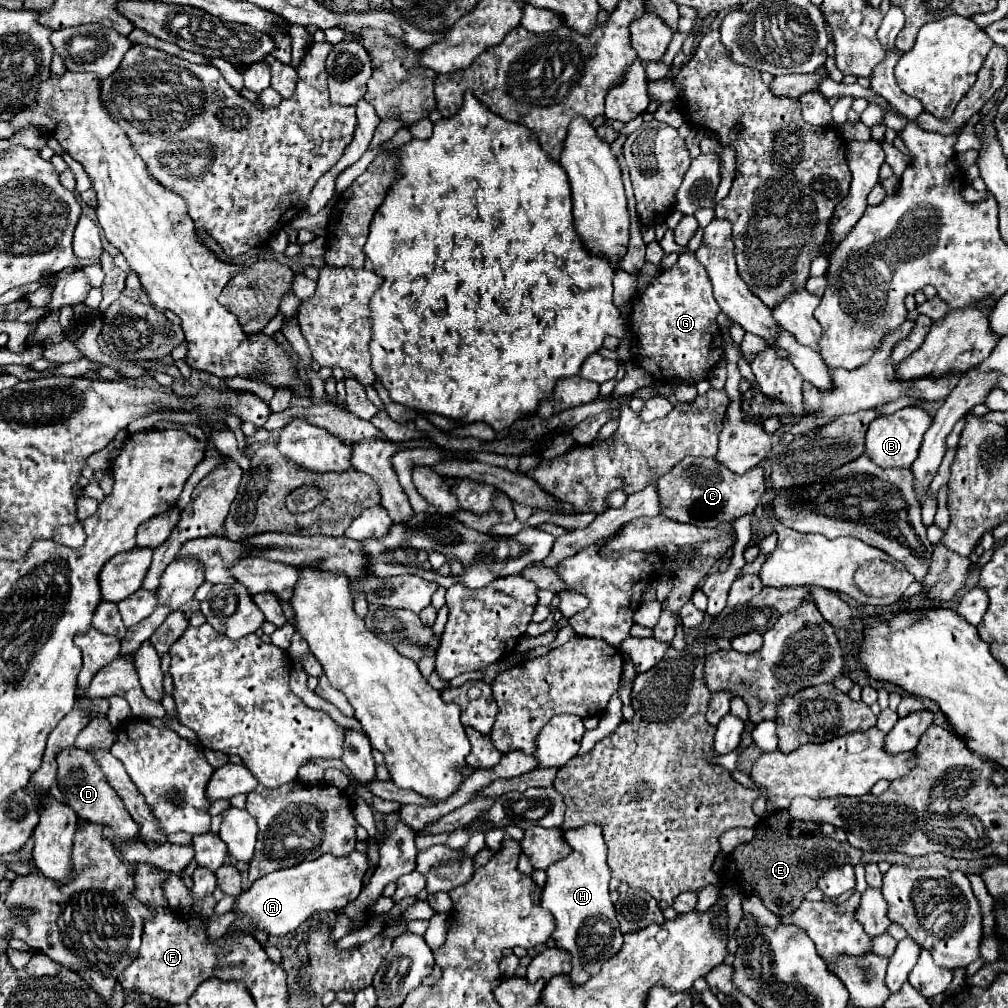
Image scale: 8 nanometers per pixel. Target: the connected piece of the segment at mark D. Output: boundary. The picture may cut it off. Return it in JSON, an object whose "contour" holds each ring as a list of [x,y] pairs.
{"contour":[[[79,747],[63,749],[57,755],[57,765],[59,765],[59,769],[57,769],[59,791],[63,793],[67,805],[77,813],[79,819],[83,819],[83,821],[87,819],[89,823],[105,825],[115,833],[117,839],[123,839],[123,841],[131,841],[131,839],[139,837],[139,823],[135,823],[131,819],[131,815],[125,811],[123,801],[117,797],[113,787],[107,783],[107,779],[99,771],[99,765],[87,751],[83,751]]]}

